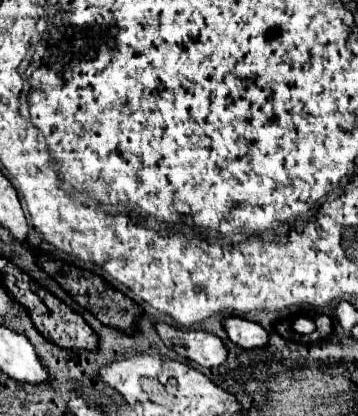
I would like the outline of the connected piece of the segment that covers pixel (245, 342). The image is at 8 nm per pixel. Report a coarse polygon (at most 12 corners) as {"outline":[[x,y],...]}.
{"outline":[[240,316],[224,320],[228,338],[240,348],[262,348],[268,332]]}

